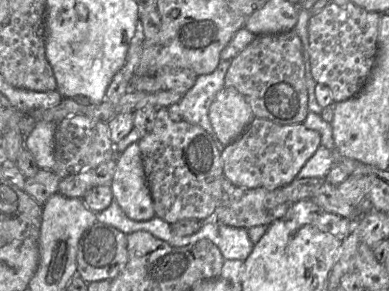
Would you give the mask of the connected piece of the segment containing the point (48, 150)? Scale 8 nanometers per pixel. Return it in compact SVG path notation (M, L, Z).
M40 121L24 140L25 147L32 153L39 169L54 172L54 135L57 124L57 122Z

